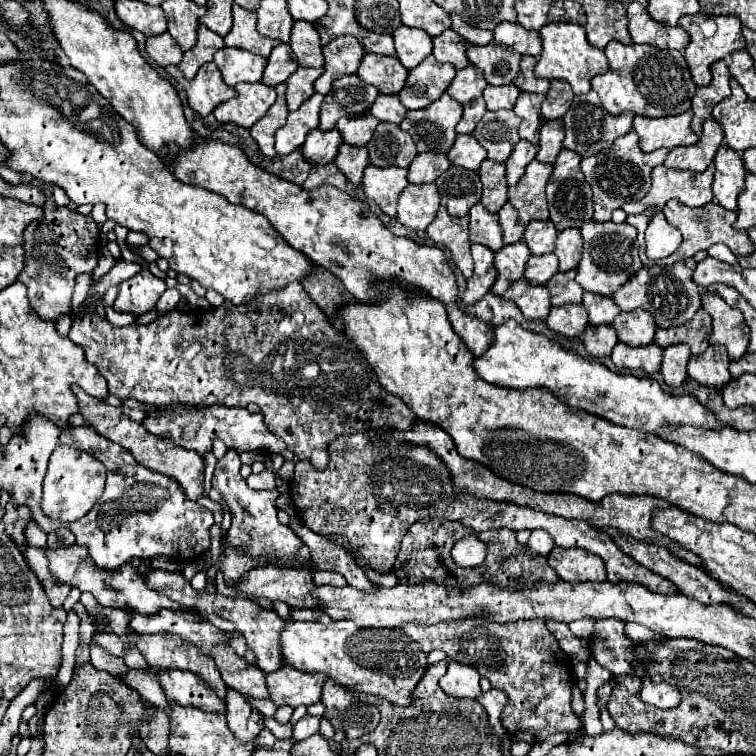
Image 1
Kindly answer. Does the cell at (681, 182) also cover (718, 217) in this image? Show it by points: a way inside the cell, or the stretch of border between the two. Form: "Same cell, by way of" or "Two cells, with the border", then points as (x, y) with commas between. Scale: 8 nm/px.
Two cells, with the border (663, 210), (664, 205), (671, 200), (679, 201), (686, 205), (686, 207), (691, 208), (702, 207), (702, 205), (713, 202)

